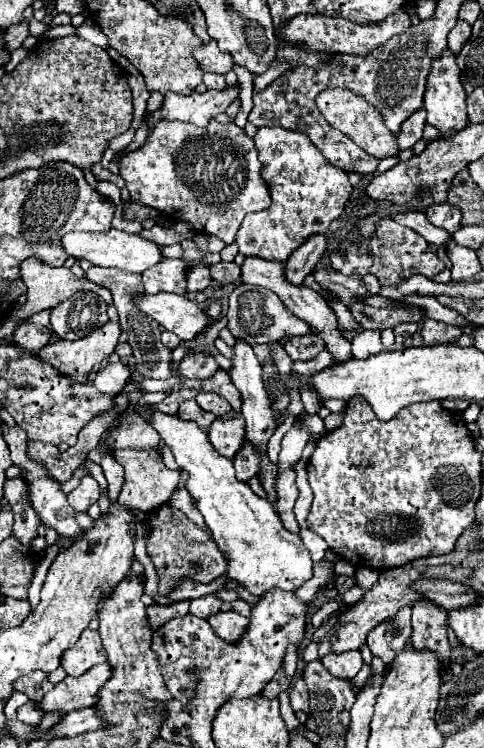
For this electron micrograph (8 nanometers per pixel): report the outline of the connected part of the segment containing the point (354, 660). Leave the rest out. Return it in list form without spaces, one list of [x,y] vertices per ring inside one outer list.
[[[349,650],[349,652],[341,652],[341,654],[335,654],[335,652],[329,652],[327,656],[321,658],[321,664],[333,674],[333,676],[339,676],[339,678],[353,678],[361,666],[363,666],[363,658],[357,650]]]

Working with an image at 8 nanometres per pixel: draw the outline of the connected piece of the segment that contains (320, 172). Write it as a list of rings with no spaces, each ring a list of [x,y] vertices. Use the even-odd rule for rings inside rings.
[[[259,128],[253,140],[259,150],[259,160],[265,164],[263,178],[269,184],[273,202],[269,208],[243,218],[235,242],[239,252],[245,256],[285,262],[311,234],[325,232],[329,228],[329,224],[343,212],[353,186],[347,172],[329,164],[321,150],[301,132],[285,128]]]

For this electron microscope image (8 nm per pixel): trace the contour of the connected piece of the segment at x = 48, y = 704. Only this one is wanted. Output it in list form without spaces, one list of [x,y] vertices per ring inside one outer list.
[[[105,664],[89,668],[89,672],[83,672],[83,676],[65,676],[65,680],[55,684],[55,688],[47,692],[45,700],[37,702],[37,706],[45,712],[61,710],[63,714],[93,706],[99,702],[99,688],[105,684],[105,680],[109,680],[111,670],[113,668]]]

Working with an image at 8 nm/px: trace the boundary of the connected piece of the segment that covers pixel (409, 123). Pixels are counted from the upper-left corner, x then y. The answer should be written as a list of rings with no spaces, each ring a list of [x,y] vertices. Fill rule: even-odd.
[[[419,108],[413,116],[409,116],[403,124],[401,124],[401,132],[397,136],[399,148],[413,148],[415,142],[423,136],[423,128],[425,128],[425,110]]]

